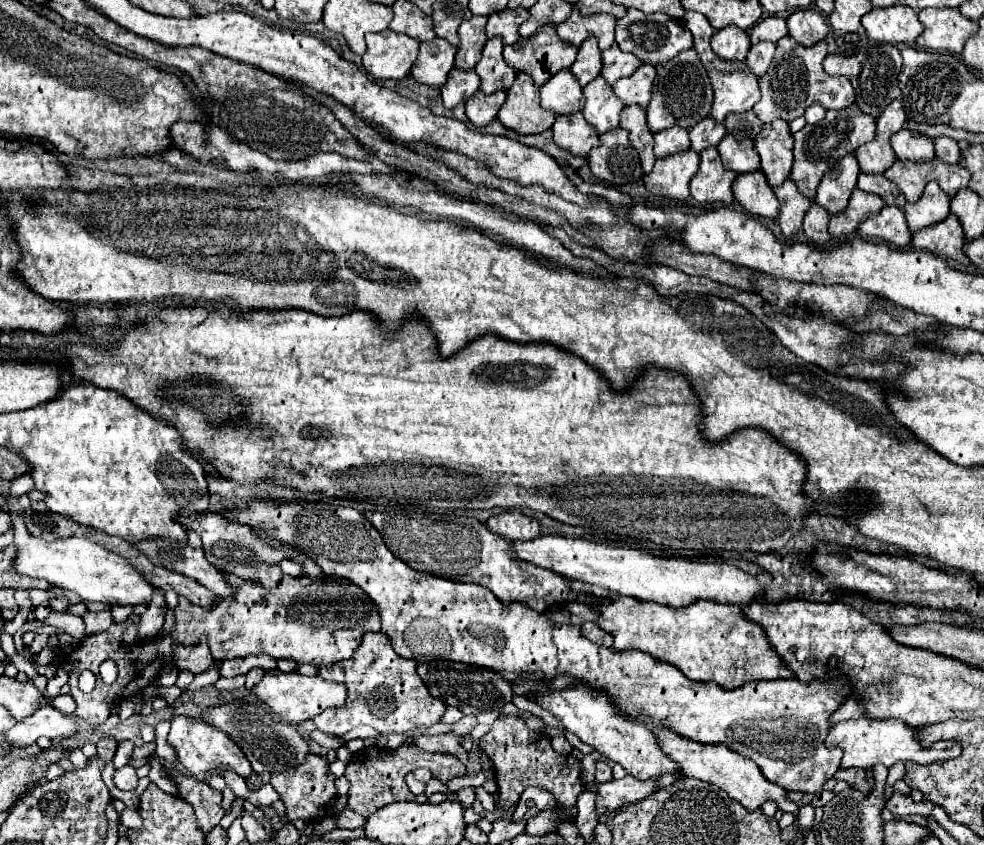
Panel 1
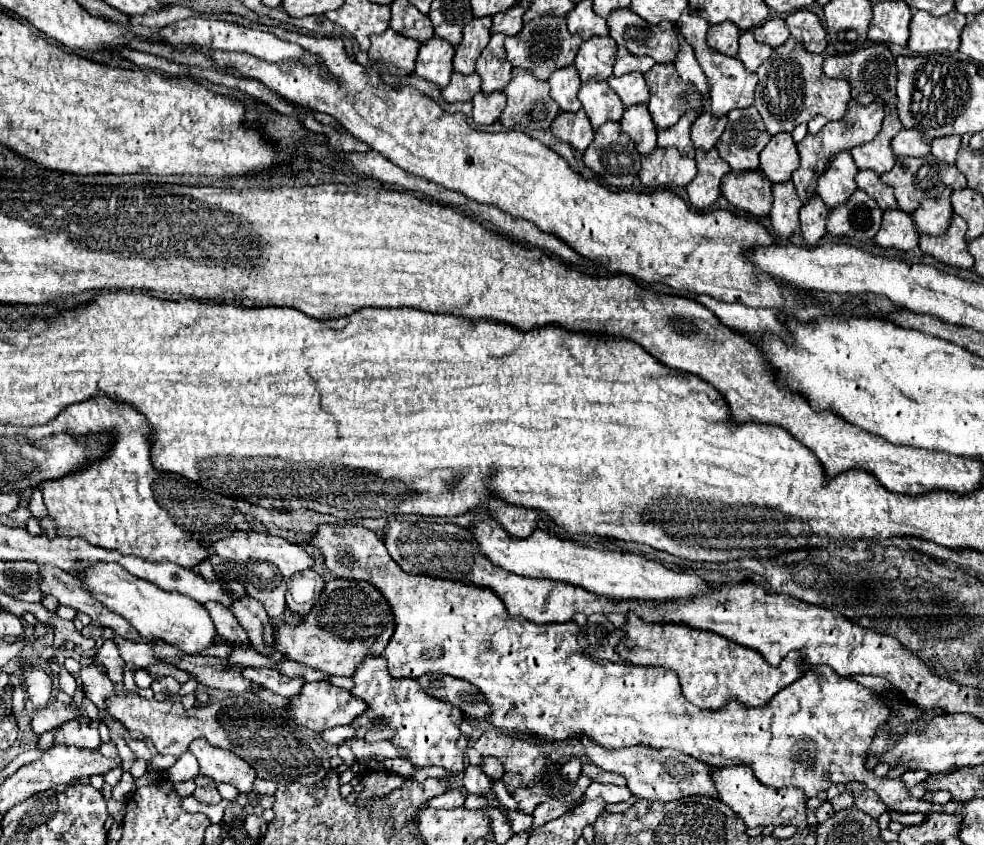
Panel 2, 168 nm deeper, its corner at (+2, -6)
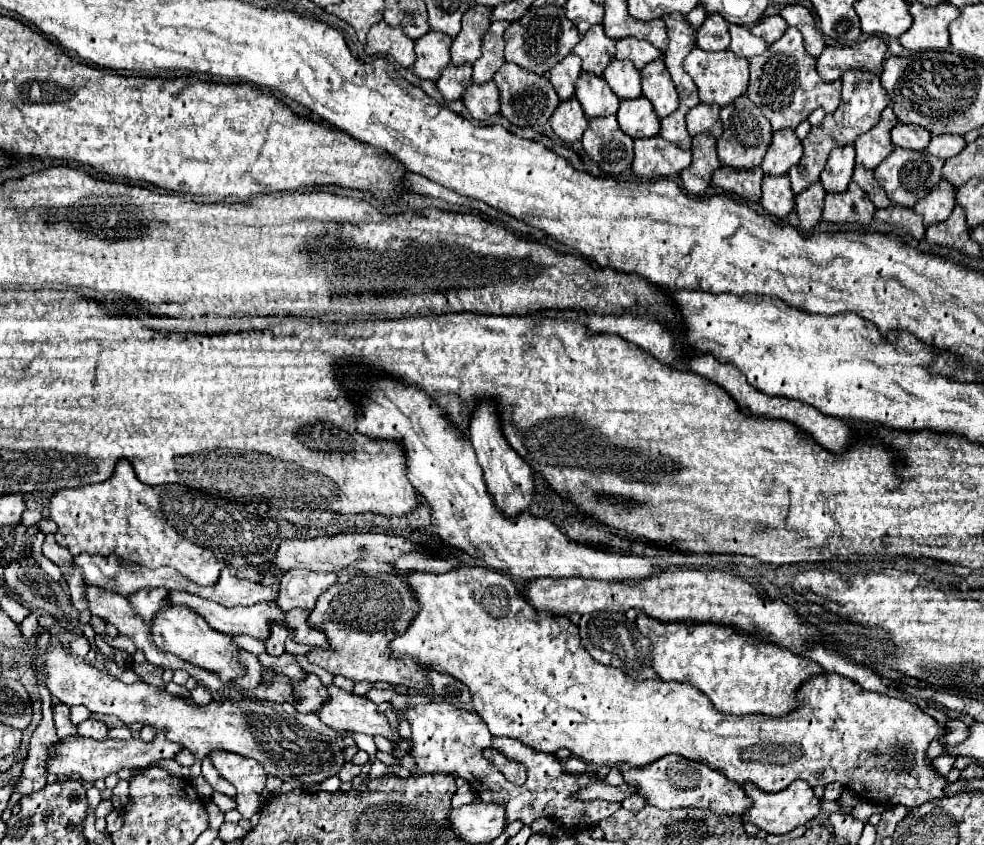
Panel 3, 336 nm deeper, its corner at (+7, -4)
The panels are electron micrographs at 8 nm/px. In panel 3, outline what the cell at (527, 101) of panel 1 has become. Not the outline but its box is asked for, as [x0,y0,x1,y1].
[494,63,560,127]

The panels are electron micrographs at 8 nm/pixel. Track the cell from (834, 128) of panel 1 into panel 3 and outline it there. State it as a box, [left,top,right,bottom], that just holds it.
[788,69,888,195]

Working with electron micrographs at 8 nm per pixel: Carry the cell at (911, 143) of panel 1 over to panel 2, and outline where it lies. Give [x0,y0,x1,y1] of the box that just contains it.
[891,129,931,157]

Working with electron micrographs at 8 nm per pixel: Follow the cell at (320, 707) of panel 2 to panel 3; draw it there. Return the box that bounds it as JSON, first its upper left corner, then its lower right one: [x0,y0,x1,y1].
[318,685,412,759]

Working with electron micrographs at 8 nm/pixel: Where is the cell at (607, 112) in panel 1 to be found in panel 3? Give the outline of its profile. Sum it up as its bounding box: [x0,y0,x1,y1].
[576,71,620,119]

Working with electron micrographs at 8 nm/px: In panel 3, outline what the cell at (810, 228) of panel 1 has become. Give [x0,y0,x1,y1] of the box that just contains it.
[794,183,824,231]

